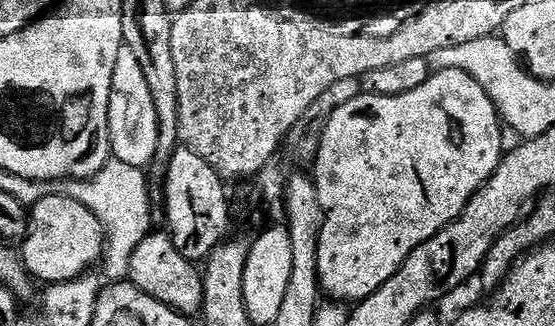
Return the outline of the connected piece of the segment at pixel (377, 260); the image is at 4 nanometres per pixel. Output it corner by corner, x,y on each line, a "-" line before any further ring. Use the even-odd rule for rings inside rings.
441,70
432,72
430,78
425,82
425,86
417,86
417,90
412,90
410,94
397,94
396,96
368,96
360,94
345,106
333,110
329,122
323,131
323,137
319,143
319,151
313,157
315,172
313,179
317,186
317,194
321,198
321,206
325,210
325,226
321,226
321,238
317,246
317,270
319,271
319,286
324,293
327,292
332,301
335,302
358,302
369,298
409,258
417,246
429,242
429,238
436,236
446,224
454,222
465,210
465,206
477,194
477,190
485,181
497,170
500,160
505,155
503,148
503,132
499,111
495,109
495,103
489,98
489,94
476,80
469,78
461,70

